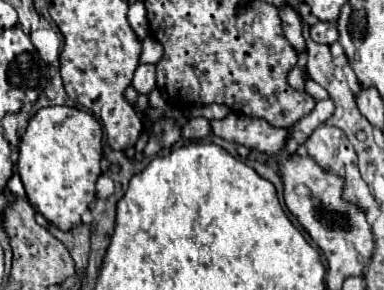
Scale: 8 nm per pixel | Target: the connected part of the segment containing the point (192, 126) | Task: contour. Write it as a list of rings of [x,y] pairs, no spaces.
[[[195,117],[188,120],[182,129],[182,136],[189,140],[201,140],[211,133],[210,122],[204,117]]]

